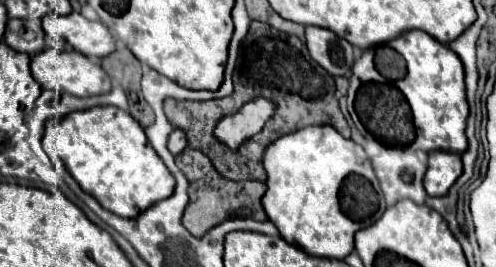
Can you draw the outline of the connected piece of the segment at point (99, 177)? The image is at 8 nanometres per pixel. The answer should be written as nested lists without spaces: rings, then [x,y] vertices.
[[[113,105],[73,111],[49,121],[43,149],[49,157],[59,157],[81,189],[93,195],[101,207],[121,217],[137,217],[153,203],[169,197],[175,187],[173,175],[149,145],[143,127],[129,113]]]

